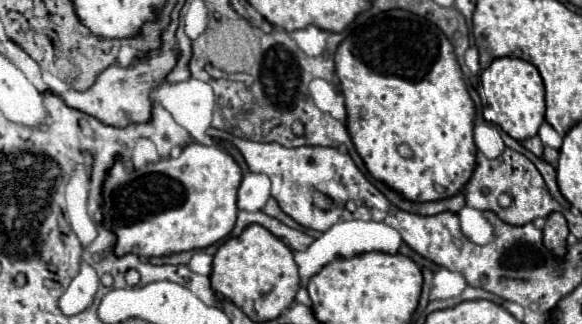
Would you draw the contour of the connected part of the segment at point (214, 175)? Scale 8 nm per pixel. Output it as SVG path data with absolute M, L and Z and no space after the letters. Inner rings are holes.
M189 144L179 158L159 160L139 174L115 160L103 188L105 222L117 234L115 254L137 252L139 256L167 256L185 250L201 250L223 240L237 220L237 188L241 168L237 162L215 146ZM159 194L159 208L157 208Z

